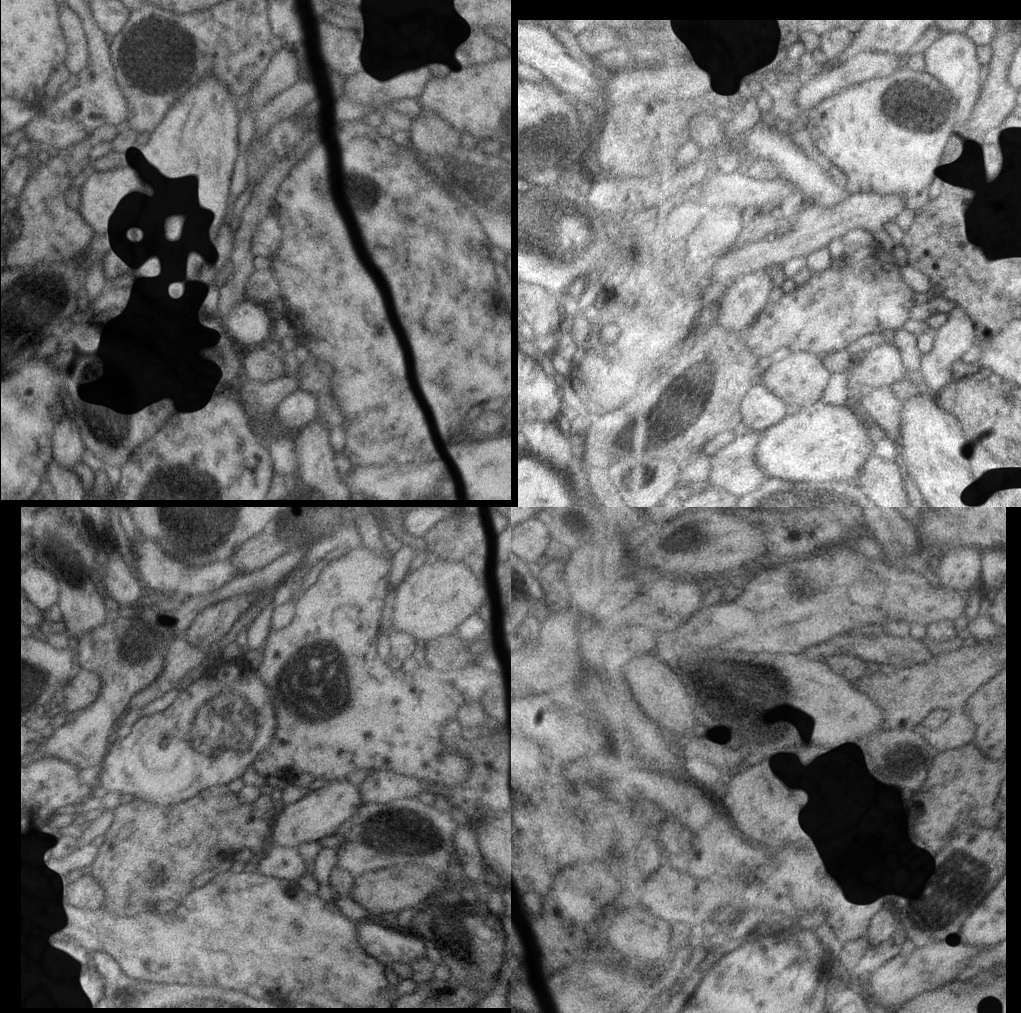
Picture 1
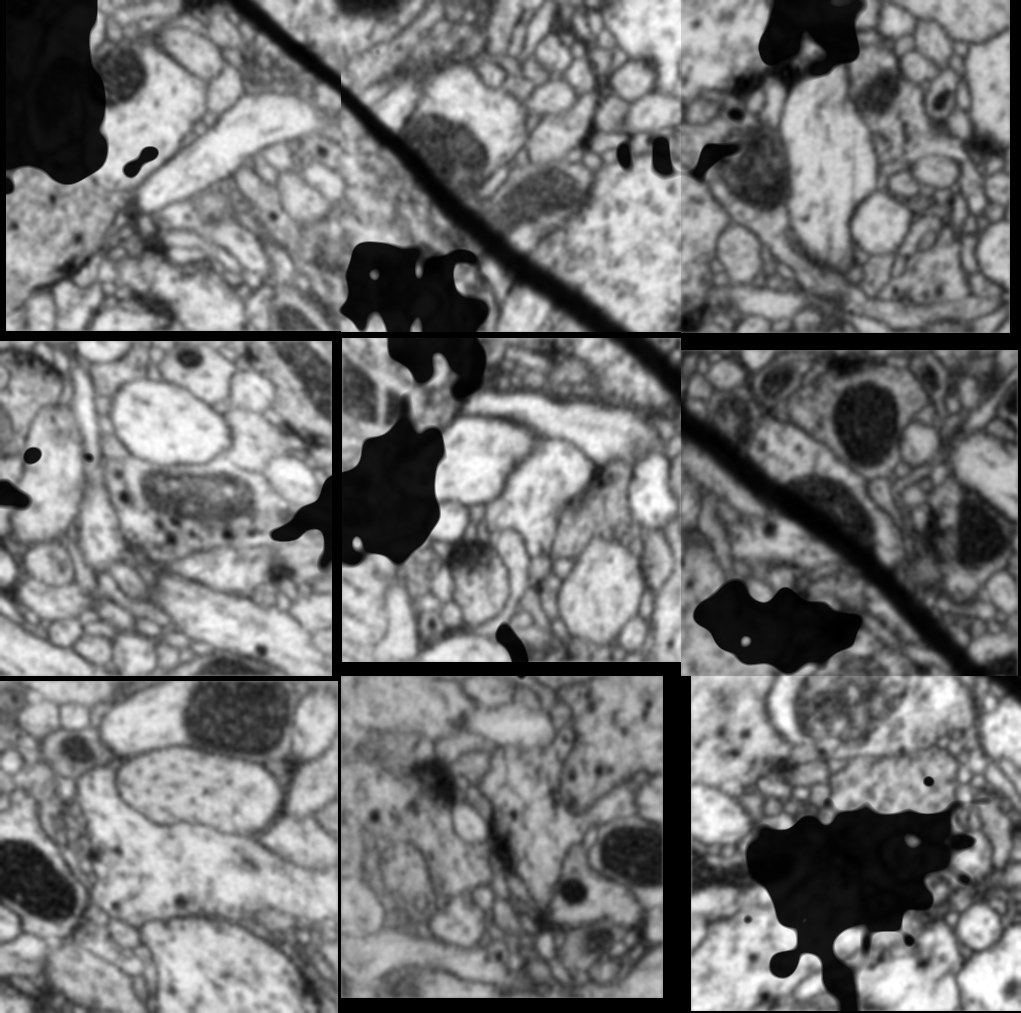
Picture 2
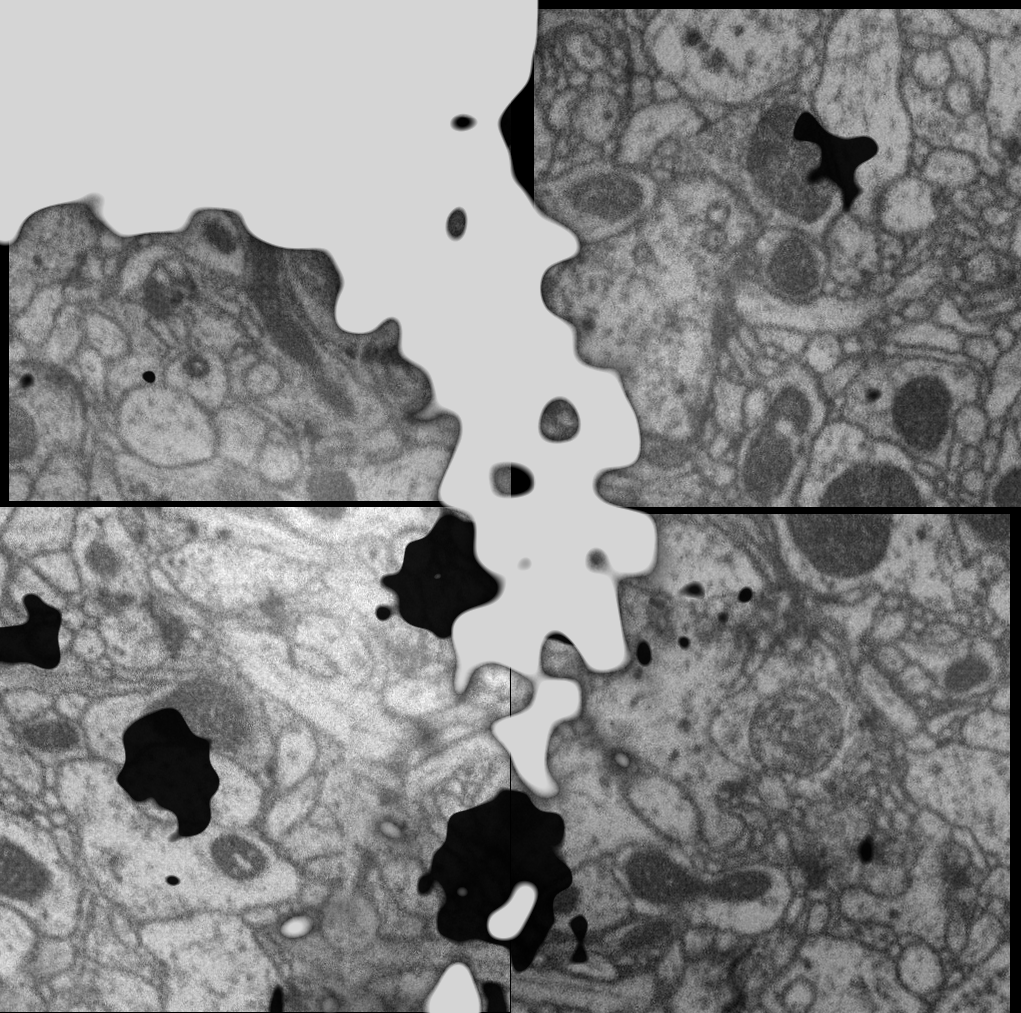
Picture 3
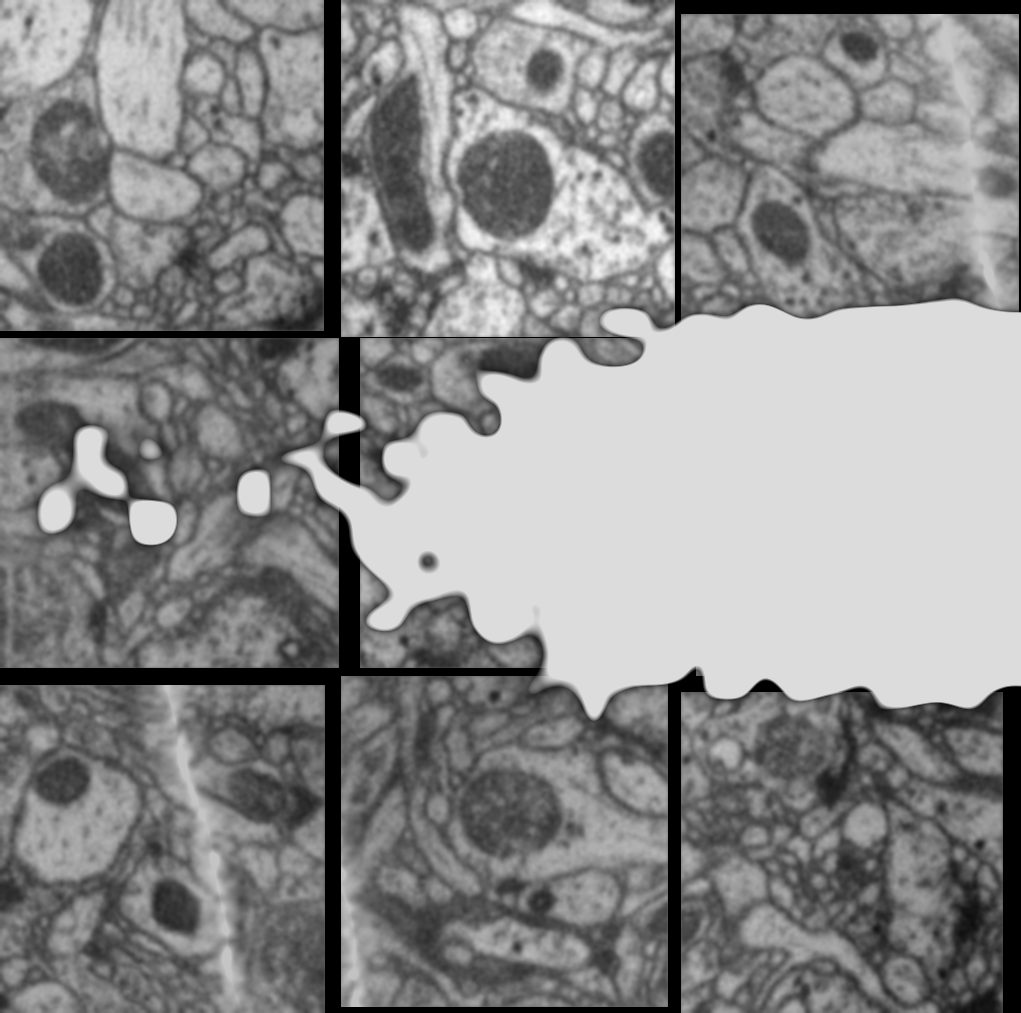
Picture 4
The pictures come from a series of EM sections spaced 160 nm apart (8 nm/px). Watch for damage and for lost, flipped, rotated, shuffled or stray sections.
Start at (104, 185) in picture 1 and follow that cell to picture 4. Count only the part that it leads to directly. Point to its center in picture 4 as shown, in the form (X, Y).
(149, 191)

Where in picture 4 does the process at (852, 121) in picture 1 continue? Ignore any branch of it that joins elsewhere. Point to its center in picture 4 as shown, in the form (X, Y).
(75, 814)

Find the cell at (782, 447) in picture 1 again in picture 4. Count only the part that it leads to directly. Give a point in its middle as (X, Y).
(800, 93)

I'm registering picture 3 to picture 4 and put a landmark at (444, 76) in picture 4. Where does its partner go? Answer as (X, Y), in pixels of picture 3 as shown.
(812, 413)

